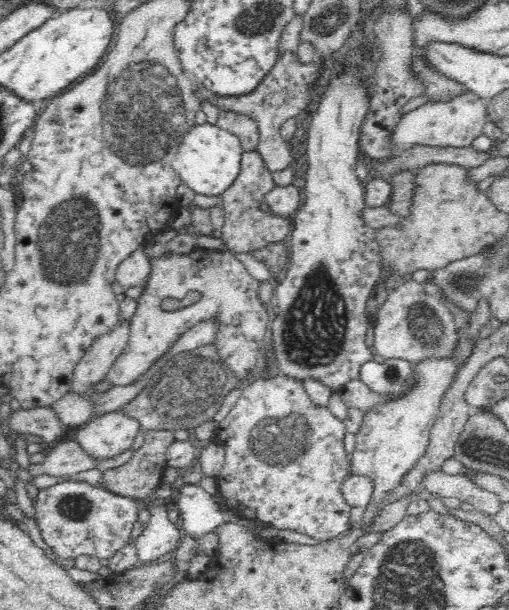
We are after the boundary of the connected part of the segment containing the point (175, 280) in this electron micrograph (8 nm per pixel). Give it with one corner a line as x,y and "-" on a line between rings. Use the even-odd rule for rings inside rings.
196,247
190,252
172,252
165,250
162,255
149,259
149,274
146,285
135,299
136,309
127,320
129,336
125,349
112,363
107,381
113,385
128,385
146,373
152,363
162,357
165,349
187,329
210,319
222,301
228,301
228,321
220,323
218,335
224,335
224,345
218,345
220,359
228,365
236,379
245,379
260,358
260,345
268,329
268,313
258,296
259,281
256,281
230,252
226,250
207,250
-
188,295
198,295
195,303
168,311
162,309
162,301
167,297
186,299
-
212,307
212,309
206,309

